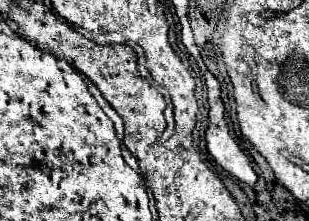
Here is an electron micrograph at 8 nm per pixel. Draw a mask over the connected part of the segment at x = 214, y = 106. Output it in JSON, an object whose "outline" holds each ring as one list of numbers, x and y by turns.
{"outline":[[191,51,191,55,197,59,201,73,207,83,207,93,209,93,209,127,207,127,207,151,215,159,217,165,221,165,225,171,235,175,239,181,247,185,257,183,257,173,253,171,249,157,239,149,235,139,229,135,229,127,225,123,225,107,221,101,221,89,219,81,205,69,199,51]]}

